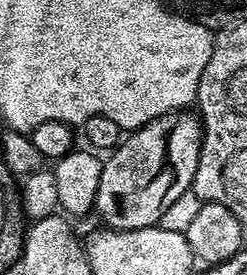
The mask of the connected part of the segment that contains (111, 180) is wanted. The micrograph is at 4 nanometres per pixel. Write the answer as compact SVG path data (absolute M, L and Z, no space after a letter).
M185 109L165 114L131 129L103 161L94 210L109 229L135 230L158 225L168 207L193 187L202 147L202 123L190 113Z

